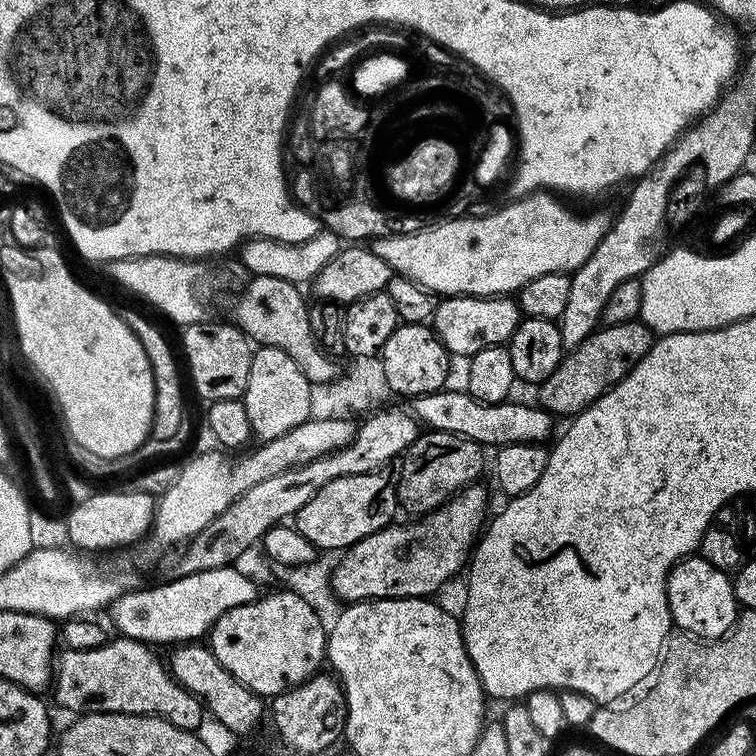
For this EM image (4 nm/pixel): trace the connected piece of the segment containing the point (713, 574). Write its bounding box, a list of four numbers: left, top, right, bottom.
[668,554,738,642]

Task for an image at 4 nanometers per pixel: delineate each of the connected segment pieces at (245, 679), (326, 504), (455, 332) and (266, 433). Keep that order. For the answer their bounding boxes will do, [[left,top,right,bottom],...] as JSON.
[[210,590,326,698],[294,471,398,550],[432,296,520,358],[242,347,312,442]]

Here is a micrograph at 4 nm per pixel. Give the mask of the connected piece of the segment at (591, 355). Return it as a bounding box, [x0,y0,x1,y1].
[539,319,653,418]

